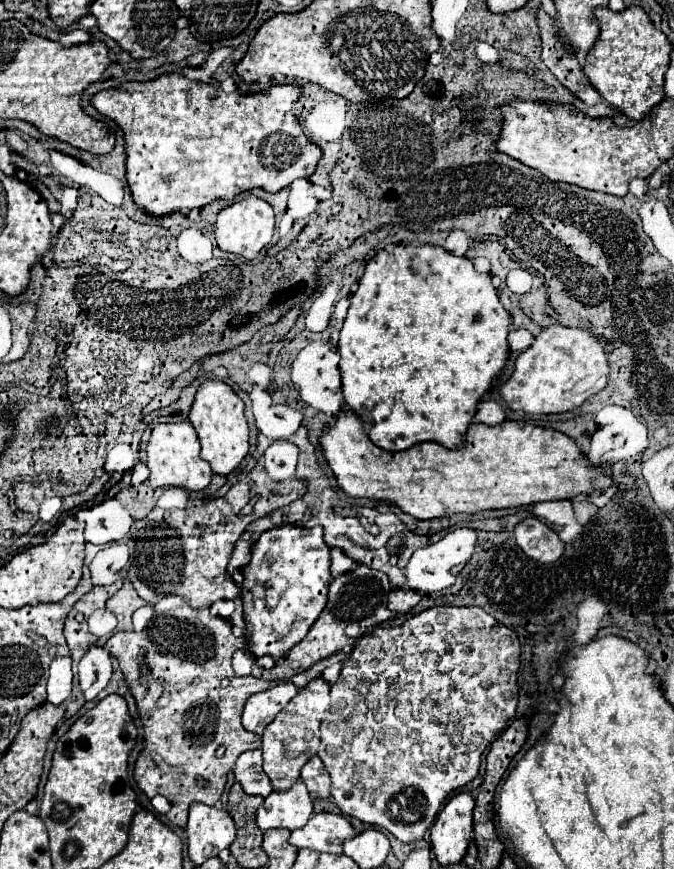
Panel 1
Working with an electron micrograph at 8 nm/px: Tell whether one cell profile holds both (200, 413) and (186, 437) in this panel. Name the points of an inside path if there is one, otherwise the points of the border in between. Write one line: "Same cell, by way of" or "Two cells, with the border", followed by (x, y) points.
Two cells, with the border (189, 422), (191, 422), (199, 436), (200, 456), (209, 462), (214, 474)

